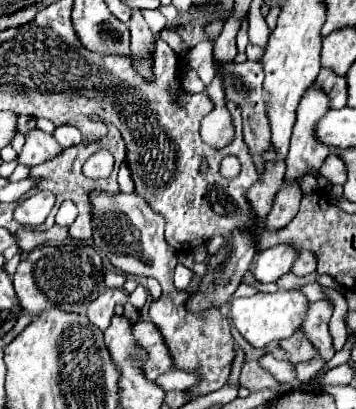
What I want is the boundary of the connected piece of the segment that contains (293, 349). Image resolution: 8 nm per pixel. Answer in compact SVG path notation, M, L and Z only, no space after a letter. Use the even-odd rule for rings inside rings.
M296 329L296 333L284 341L280 341L280 347L284 351L288 351L290 355L290 363L302 363L302 361L310 361L312 357L316 357L316 349L312 343L308 343L306 333L300 329Z

